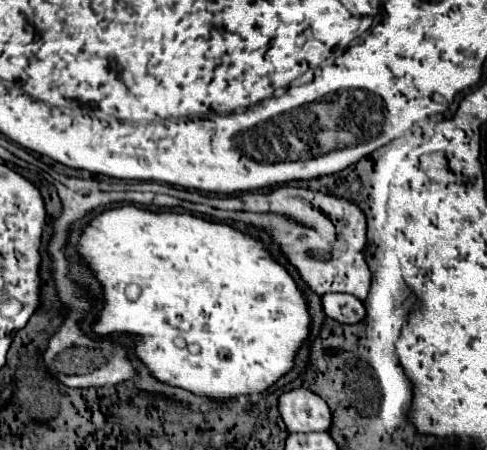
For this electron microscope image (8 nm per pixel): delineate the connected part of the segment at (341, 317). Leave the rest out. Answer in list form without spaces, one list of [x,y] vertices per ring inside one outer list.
[[[325,293],[321,303],[325,315],[339,323],[359,323],[365,317],[363,301],[351,293]]]

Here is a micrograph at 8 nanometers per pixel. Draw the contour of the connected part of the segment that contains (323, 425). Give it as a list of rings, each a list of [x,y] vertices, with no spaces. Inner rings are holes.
[[[295,387],[279,395],[279,413],[291,433],[329,431],[331,411],[327,403],[305,387]]]

